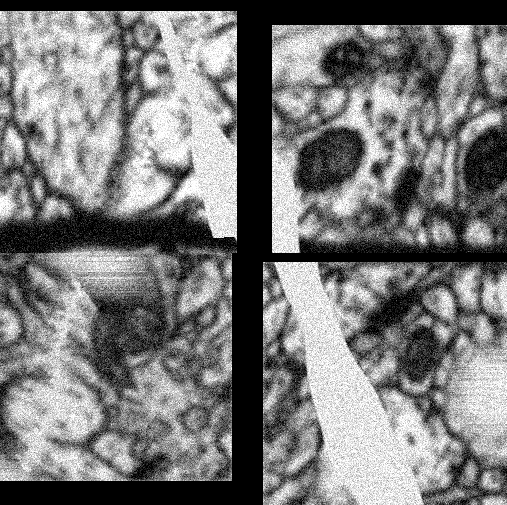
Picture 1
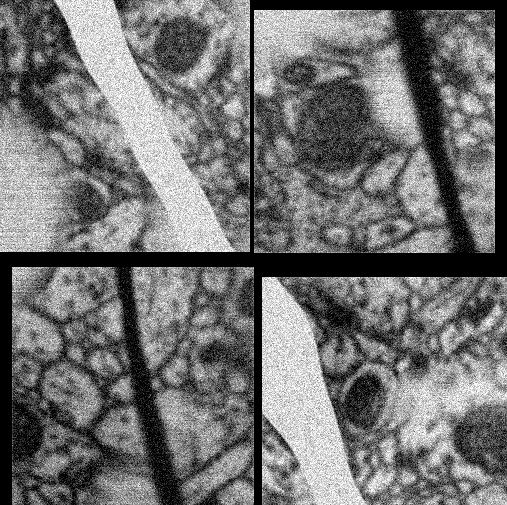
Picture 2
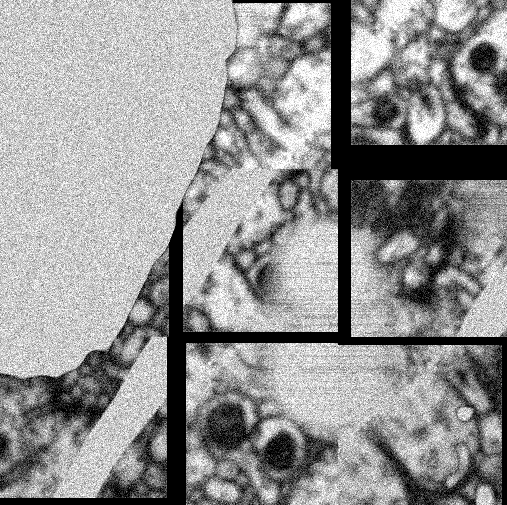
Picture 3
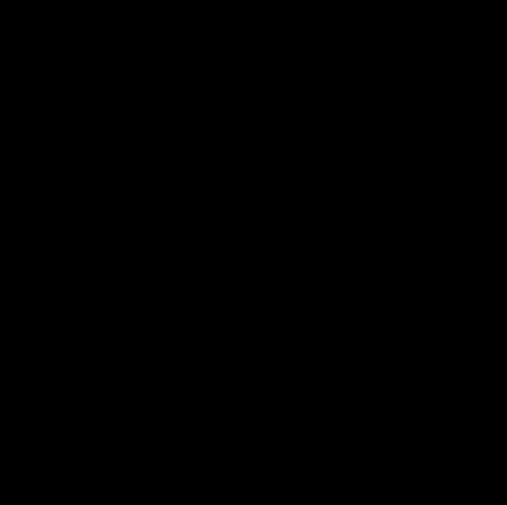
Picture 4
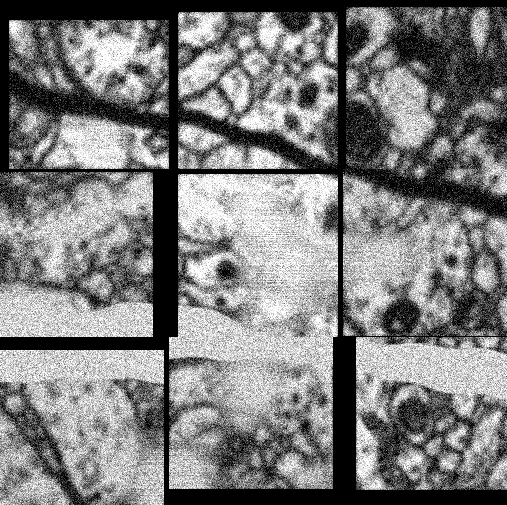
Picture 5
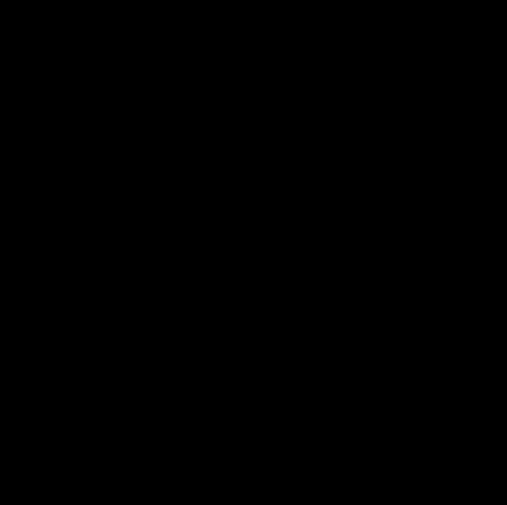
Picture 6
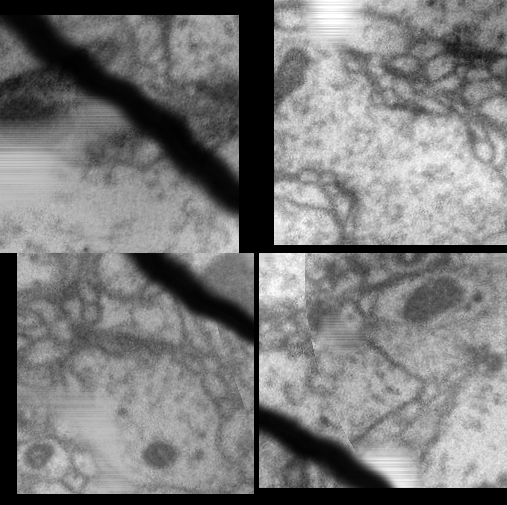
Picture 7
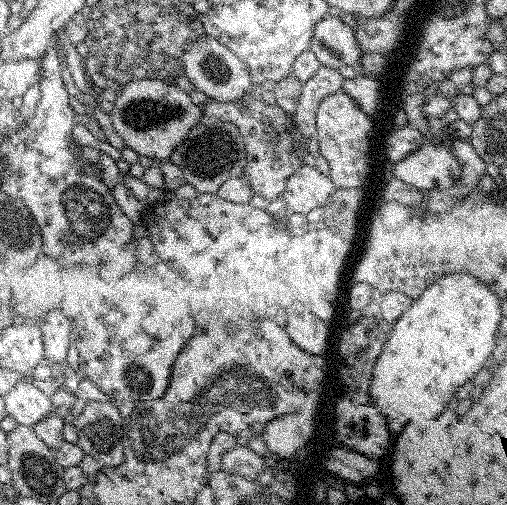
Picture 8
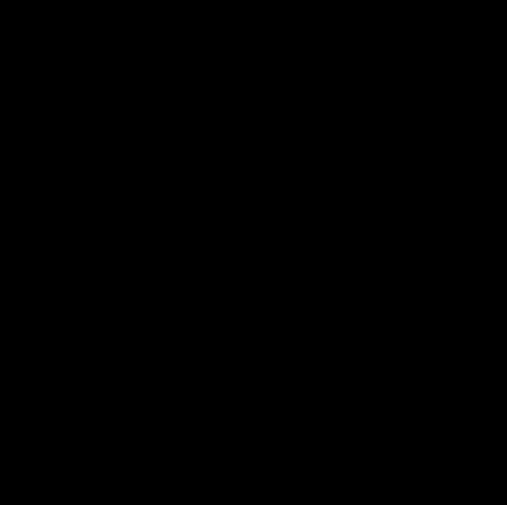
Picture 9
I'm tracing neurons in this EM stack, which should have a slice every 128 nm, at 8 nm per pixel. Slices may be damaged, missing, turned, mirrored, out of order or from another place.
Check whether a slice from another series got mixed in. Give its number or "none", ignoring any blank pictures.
7

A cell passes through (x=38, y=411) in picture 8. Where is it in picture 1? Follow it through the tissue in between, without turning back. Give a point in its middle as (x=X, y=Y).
(x=504, y=287)

